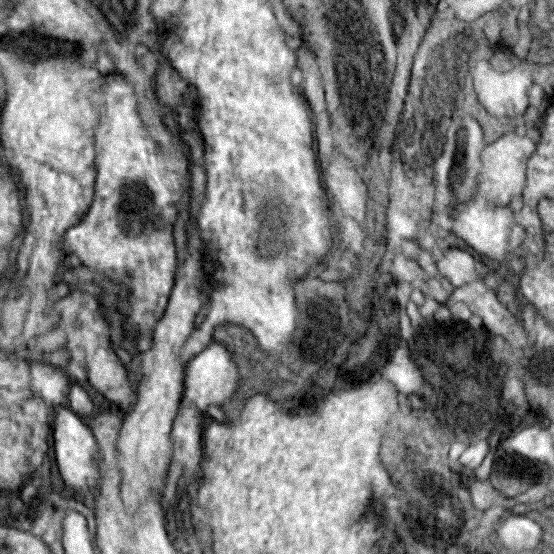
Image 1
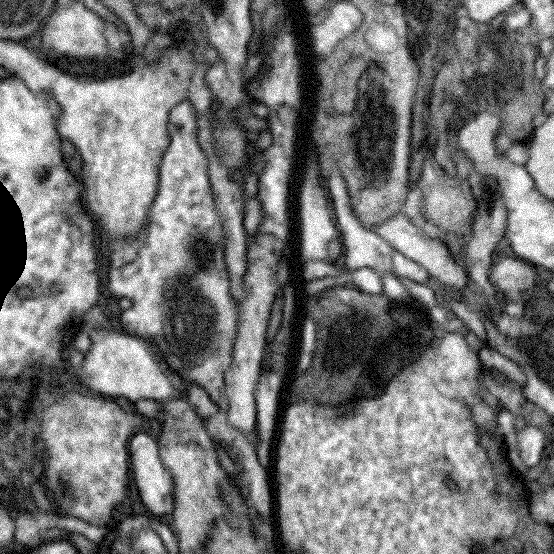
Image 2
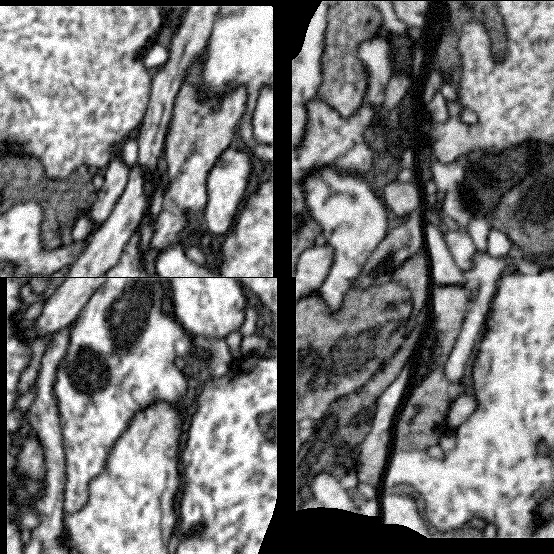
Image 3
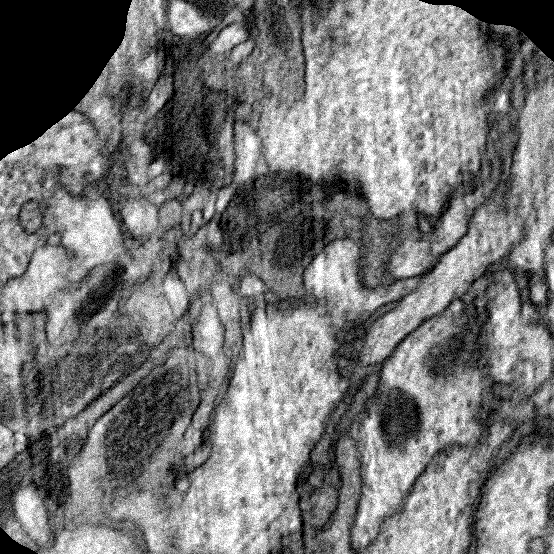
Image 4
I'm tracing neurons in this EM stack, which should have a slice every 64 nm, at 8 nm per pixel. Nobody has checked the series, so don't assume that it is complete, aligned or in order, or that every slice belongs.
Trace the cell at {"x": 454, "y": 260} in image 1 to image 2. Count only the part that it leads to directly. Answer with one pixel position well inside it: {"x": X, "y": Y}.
{"x": 514, "y": 275}

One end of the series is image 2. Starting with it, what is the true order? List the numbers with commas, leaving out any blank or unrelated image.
2, 3, 4, 1

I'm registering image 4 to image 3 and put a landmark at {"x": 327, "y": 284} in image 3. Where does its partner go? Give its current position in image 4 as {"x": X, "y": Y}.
{"x": 51, "y": 302}

